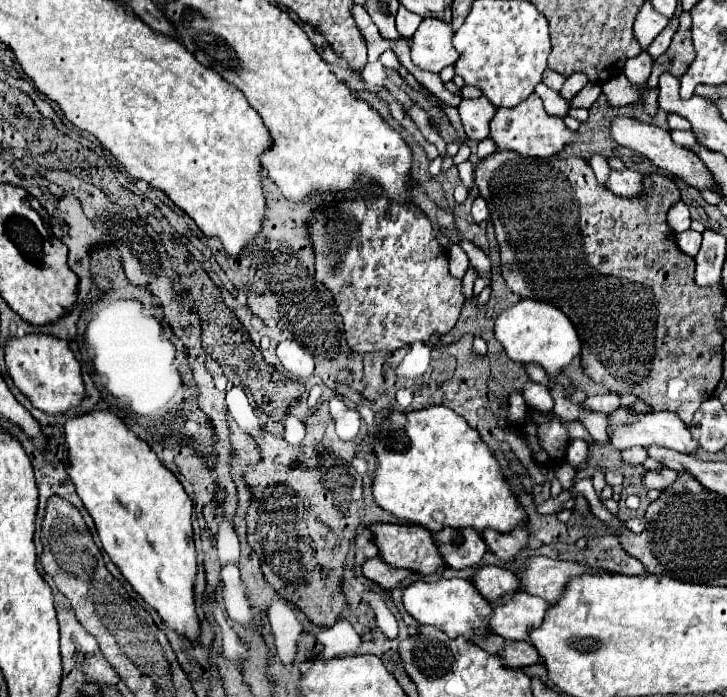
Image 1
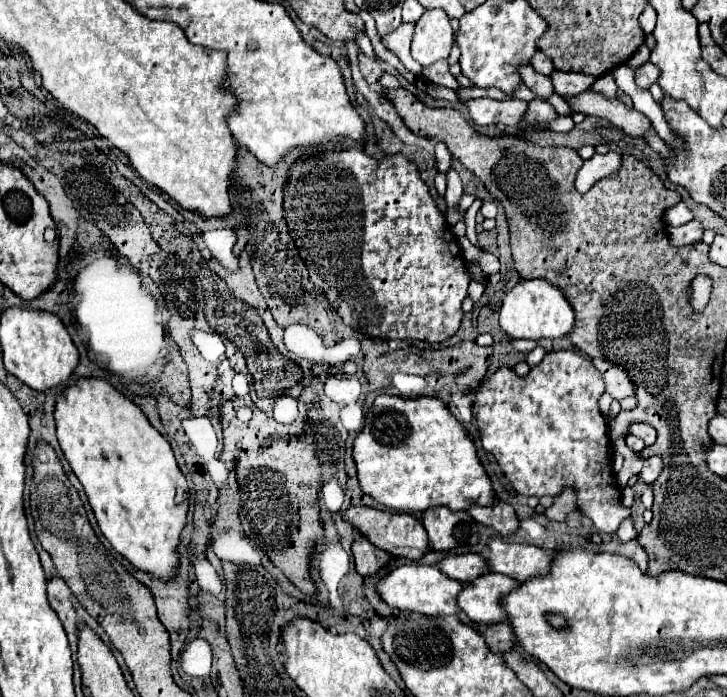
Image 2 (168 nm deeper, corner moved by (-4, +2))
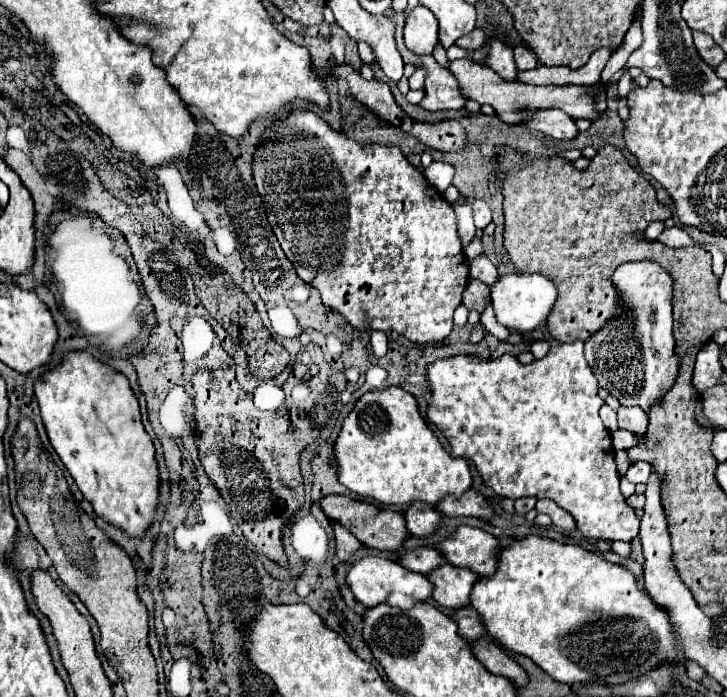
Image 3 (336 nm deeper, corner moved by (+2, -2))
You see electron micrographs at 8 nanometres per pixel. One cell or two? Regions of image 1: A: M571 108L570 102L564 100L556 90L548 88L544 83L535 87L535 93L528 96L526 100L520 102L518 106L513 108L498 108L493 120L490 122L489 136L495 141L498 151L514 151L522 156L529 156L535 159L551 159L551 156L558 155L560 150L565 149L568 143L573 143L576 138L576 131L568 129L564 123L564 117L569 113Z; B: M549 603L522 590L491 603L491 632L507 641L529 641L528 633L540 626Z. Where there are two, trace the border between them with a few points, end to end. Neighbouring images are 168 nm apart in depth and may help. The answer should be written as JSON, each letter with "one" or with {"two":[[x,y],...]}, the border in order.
{"A":{"two":[[535,92],[544,109],[549,114],[557,115],[563,119]]},"B":"one"}

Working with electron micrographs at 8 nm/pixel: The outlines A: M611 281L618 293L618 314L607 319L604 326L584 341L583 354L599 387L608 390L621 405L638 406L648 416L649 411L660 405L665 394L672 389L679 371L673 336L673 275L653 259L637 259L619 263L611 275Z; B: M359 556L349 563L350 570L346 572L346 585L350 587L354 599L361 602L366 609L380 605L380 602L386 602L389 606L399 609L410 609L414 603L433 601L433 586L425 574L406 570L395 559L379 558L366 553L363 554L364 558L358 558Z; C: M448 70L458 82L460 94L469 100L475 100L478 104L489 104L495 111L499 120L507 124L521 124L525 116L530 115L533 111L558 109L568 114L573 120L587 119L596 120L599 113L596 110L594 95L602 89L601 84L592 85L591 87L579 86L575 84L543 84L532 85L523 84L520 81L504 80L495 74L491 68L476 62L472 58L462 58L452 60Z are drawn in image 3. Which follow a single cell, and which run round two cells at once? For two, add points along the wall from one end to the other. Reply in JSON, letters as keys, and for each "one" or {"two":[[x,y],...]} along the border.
{"A":"one","B":"one","C":"one"}

